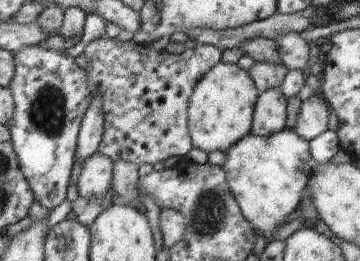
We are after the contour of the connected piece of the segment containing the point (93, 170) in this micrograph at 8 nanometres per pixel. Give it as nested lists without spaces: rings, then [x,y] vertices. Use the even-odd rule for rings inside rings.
[[[97,152],[82,164],[78,179],[78,194],[87,200],[96,202],[103,200],[103,194],[112,188],[112,172],[114,162]]]

